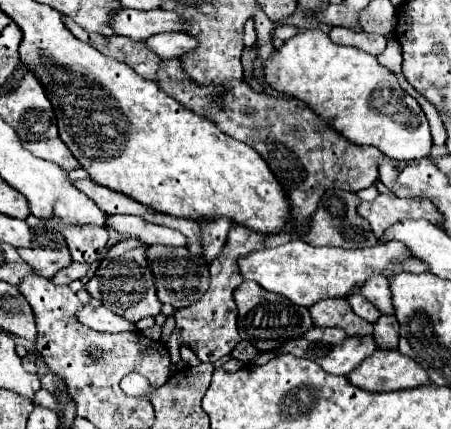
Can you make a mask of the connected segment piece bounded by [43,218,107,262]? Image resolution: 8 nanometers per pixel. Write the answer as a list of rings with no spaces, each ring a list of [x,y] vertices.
[[[55,218],[43,220],[47,228],[61,234],[67,242],[67,248],[75,262],[95,262],[103,256],[107,244],[107,228],[85,224],[85,226],[69,226]]]

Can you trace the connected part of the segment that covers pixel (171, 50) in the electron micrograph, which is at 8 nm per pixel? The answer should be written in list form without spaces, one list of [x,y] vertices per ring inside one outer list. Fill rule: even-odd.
[[[161,32],[161,34],[149,36],[145,40],[145,44],[161,60],[165,60],[165,58],[177,58],[177,56],[185,54],[187,50],[195,48],[195,38],[191,38],[189,34],[183,34],[183,32]]]

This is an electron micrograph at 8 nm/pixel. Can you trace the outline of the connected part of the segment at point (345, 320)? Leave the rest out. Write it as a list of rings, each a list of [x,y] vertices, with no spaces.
[[[345,298],[319,300],[317,304],[313,304],[313,306],[309,308],[309,312],[311,312],[311,318],[313,318],[315,326],[339,326],[339,328],[345,328],[347,334],[371,334],[371,332],[373,332],[373,330],[371,330],[371,324],[369,324],[367,320],[359,318],[359,316],[351,310],[351,306],[349,306],[349,302],[347,302]]]

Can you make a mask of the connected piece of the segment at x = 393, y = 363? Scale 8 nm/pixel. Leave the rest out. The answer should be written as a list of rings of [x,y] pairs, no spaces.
[[[377,350],[365,358],[347,380],[369,392],[391,392],[401,388],[417,388],[429,382],[427,372],[411,358],[397,350]]]

